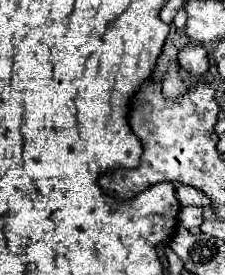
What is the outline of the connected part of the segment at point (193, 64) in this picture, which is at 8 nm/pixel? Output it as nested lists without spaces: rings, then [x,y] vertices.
[[[185,44],[179,50],[179,64],[185,68],[191,76],[203,76],[209,68],[209,52],[205,46],[197,44]]]

